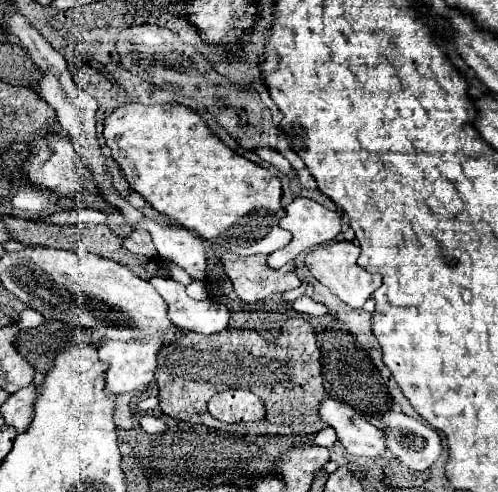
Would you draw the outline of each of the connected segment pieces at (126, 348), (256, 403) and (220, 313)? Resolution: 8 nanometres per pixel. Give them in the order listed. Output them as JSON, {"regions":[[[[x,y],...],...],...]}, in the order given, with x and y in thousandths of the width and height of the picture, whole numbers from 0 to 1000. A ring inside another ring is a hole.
{"regions":[[[[205,689],[205,701],[197,709],[197,726],[201,726],[201,734],[219,740],[211,758],[213,799],[219,805],[235,807],[245,799],[293,791],[309,774],[309,762],[317,750],[317,738],[313,738],[317,713],[321,713],[321,701],[313,701],[313,693],[221,693],[221,689]]],[[[498,791],[442,795],[418,819],[418,835],[450,860],[498,860],[530,848],[530,819]]],[[[305,563],[301,579],[337,616],[337,644],[349,661],[394,677],[438,677],[462,661],[462,640],[450,620],[430,612],[390,612],[373,600],[373,583],[337,563]]]]}

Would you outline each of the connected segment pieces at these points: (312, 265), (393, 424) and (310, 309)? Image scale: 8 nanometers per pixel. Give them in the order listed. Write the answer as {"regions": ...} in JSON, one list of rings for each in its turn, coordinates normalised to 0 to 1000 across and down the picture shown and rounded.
{"regions":[[[[679,490],[679,494],[667,494],[659,502],[631,506],[627,514],[614,518],[614,539],[618,539],[622,555],[647,579],[655,579],[671,600],[679,600],[691,616],[699,616],[711,628],[723,628],[747,604],[755,583],[763,583],[763,575],[767,575],[763,559],[739,555],[731,543],[723,543],[715,535],[719,518],[723,518],[723,502],[715,494],[707,494],[707,490]]],[[[795,835],[763,843],[763,856],[779,868],[767,872],[779,888],[779,913],[827,957],[839,953],[839,941],[843,957],[855,957],[884,929],[888,888],[876,880],[876,872]]],[[[602,604],[588,614],[588,626],[598,632],[598,636],[631,638],[631,642],[645,642],[659,638],[657,624],[651,624],[647,616],[622,608],[622,604]]]]}

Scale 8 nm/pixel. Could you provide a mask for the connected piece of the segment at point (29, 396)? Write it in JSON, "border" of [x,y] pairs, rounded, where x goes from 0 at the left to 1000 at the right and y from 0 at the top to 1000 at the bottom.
{"border":[[[56,783],[56,787],[40,791],[36,799],[20,803],[20,811],[4,823],[4,843],[8,843],[12,864],[32,868],[36,880],[56,872],[56,864],[68,848],[72,807],[76,807],[76,787],[72,783]]]}

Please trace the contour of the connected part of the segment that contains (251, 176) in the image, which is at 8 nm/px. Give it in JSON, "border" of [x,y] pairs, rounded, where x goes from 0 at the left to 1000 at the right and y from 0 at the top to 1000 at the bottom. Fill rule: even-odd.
{"border":[[[357,209],[245,213],[213,238],[209,283],[261,380],[353,453],[325,457],[289,441],[265,461],[293,465],[317,514],[361,539],[386,567],[414,563],[410,486],[482,518],[542,518],[586,486],[558,457],[574,433],[562,413],[562,364],[454,299],[386,217]]]}

